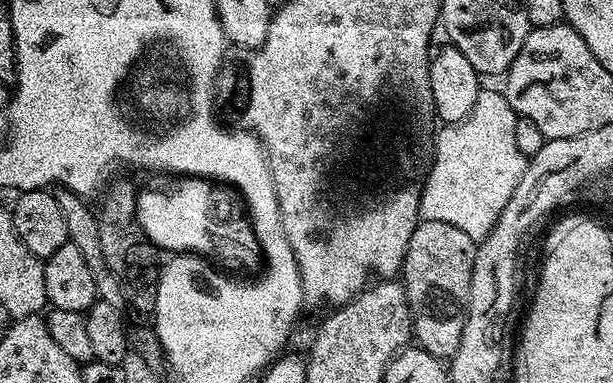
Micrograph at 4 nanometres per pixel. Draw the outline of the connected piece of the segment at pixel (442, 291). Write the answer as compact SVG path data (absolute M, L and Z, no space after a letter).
M421 219L417 224L414 234L410 234L410 246L406 246L402 283L408 312L412 315L412 335L419 347L443 361L452 357L462 342L462 330L465 322L468 321L465 297L470 290L477 247L477 241L472 240L470 234L458 230L458 226L450 226L450 222L434 222L426 219Z

